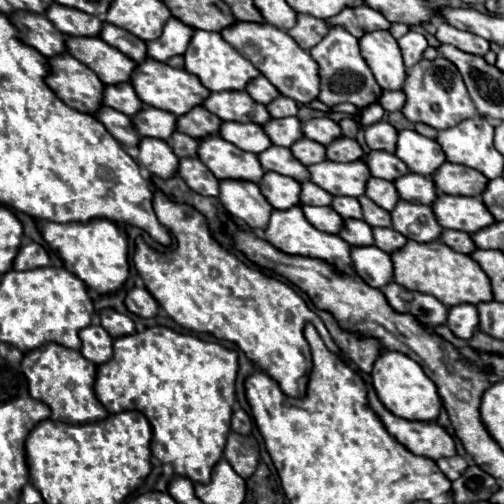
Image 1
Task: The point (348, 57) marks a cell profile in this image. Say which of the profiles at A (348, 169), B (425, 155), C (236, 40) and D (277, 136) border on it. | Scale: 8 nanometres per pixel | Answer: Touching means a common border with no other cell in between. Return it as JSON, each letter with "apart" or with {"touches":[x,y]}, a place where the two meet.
{"A":"apart","B":"apart","C":{"touches":[318,72]},"D":"apart"}

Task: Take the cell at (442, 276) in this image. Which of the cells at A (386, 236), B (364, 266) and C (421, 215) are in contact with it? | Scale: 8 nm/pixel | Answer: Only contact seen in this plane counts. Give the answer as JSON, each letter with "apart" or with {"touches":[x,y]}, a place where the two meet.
{"A":{"touches":[400,247]},"B":{"touches":[392,266]},"C":{"touches":[422,242]}}

